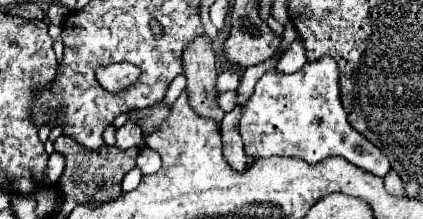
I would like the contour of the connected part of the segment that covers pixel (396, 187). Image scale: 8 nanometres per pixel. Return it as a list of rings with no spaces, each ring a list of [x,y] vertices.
[[[393,170],[385,176],[385,188],[387,188],[387,192],[389,192],[391,196],[399,196],[399,198],[407,196],[407,194],[405,194],[405,188],[403,188],[403,184],[401,184],[401,178],[399,178]]]

